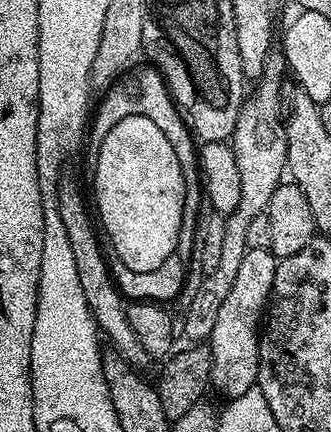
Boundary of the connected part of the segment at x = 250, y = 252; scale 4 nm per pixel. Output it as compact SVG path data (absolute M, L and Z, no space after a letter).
M247 249L244 263L240 263L240 272L220 315L216 315L216 325L208 338L208 348L212 355L212 375L210 384L213 392L223 393L226 399L244 395L244 391L255 388L258 384L258 339L260 326L268 308L272 283L276 279L276 267L279 258L269 249Z

